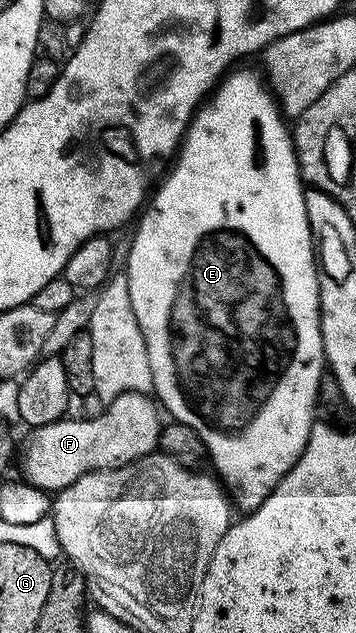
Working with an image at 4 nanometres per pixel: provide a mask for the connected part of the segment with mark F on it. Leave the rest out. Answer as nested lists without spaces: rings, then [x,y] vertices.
[[[126,392],[115,397],[104,407],[103,412],[96,416],[78,418],[79,420],[64,418],[40,428],[30,429],[23,440],[22,479],[33,487],[42,488],[48,494],[57,494],[86,472],[100,468],[120,468],[123,464],[131,464],[143,456],[150,456],[159,448],[161,421],[159,422],[158,411],[160,412],[160,409],[150,395]]]

